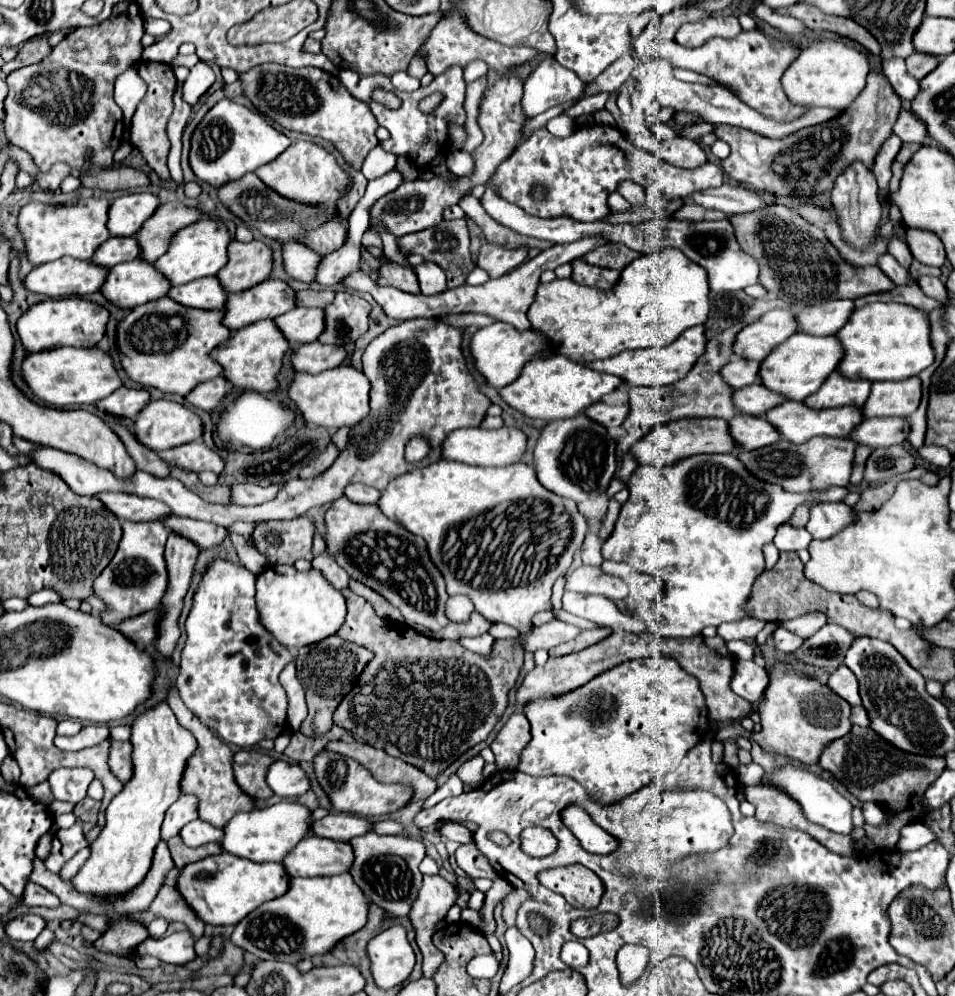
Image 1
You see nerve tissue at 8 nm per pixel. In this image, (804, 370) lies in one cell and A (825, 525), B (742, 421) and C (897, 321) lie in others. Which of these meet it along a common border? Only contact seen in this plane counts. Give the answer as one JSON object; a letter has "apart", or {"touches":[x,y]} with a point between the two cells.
{"A":"apart","B":"apart","C":{"touches":[842,349]}}

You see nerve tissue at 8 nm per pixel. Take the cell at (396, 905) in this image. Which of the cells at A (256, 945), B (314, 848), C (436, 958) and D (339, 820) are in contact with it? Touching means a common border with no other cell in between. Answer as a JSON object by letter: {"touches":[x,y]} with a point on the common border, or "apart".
{"A":{"touches":[359,886]},"B":{"touches":[352,855]},"C":{"touches":[416,896]},"D":{"touches":[358,836]}}

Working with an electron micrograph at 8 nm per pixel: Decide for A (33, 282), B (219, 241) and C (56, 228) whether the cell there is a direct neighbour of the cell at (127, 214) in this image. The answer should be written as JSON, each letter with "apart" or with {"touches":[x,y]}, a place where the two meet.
{"A":"apart","B":"apart","C":{"touches":[107,219]}}

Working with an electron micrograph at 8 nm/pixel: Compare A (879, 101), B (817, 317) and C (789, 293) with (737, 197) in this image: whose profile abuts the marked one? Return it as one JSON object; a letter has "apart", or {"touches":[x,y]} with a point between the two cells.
{"A":{"touches":[747,187]},"B":"apart","C":{"touches":[748,212]}}

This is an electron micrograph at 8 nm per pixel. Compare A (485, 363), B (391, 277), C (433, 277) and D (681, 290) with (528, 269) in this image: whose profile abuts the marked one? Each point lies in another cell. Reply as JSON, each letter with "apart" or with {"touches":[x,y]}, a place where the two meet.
{"A":{"touches":[513,326]},"B":{"touches":[398,288]},"C":{"touches":[433,294]},"D":{"touches":[529,305]}}

